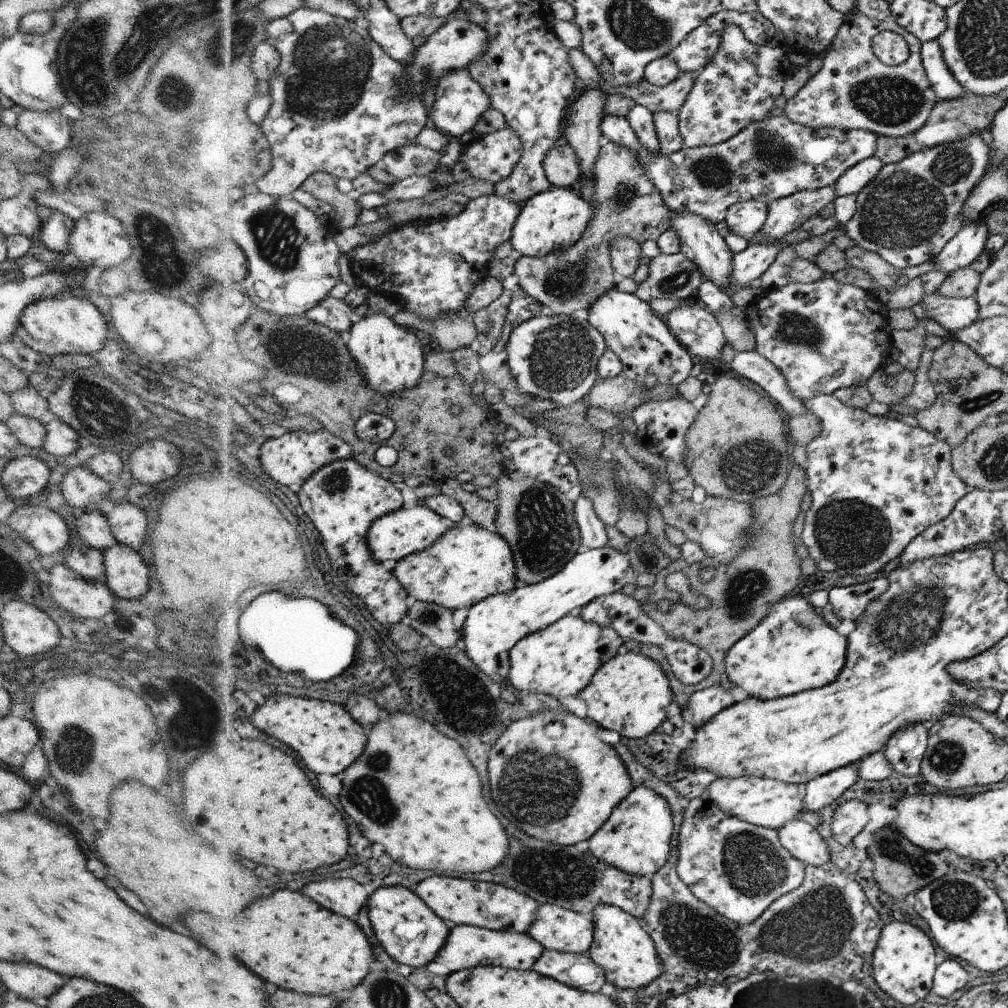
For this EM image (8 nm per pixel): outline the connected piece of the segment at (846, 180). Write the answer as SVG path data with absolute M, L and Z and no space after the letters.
M875 156L856 164L834 185L837 197L844 197L845 195L857 196L860 190L868 185L868 182L871 182L878 176L882 168L882 162Z

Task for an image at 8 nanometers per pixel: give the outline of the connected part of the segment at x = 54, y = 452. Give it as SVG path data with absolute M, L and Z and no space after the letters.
M54 418L45 428L47 434L42 448L47 454L64 459L79 450L82 441L68 424Z

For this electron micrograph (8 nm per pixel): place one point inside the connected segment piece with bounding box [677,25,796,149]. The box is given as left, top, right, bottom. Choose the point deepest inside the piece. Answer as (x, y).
(740, 85)

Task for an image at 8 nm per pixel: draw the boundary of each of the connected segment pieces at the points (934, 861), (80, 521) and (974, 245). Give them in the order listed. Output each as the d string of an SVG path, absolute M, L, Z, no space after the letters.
M887 824L876 830L872 836L874 836L874 844L866 850L870 860L874 862L874 880L876 884L880 882L882 892L886 892L888 896L902 900L908 894L916 894L922 891L924 886L948 874L949 865L941 860L938 853L914 846L896 827Z
M93 511L82 513L77 518L76 524L84 543L90 547L104 552L113 548L118 543L112 535L106 515L102 512Z
M975 220L967 225L936 258L934 270L950 275L967 268L984 252L990 236L986 222Z

